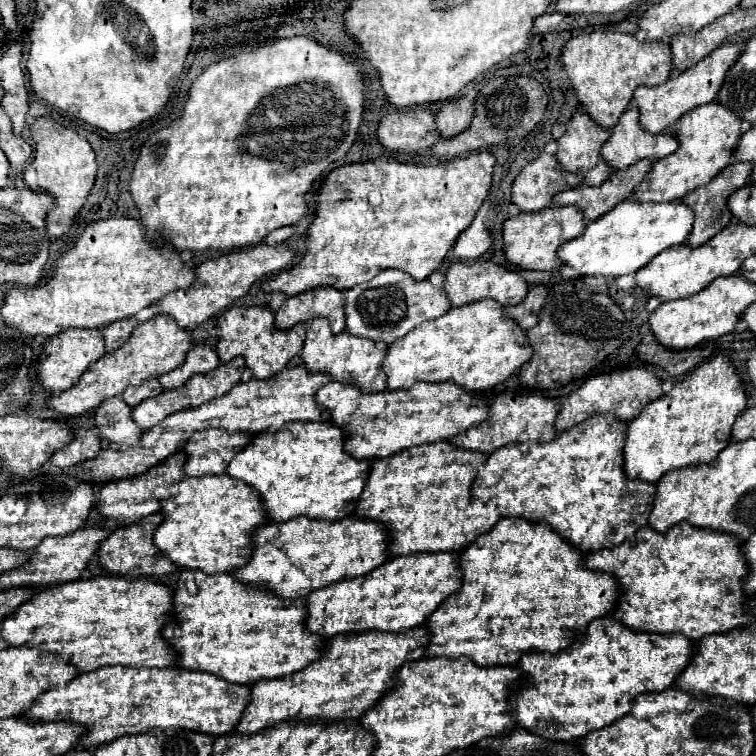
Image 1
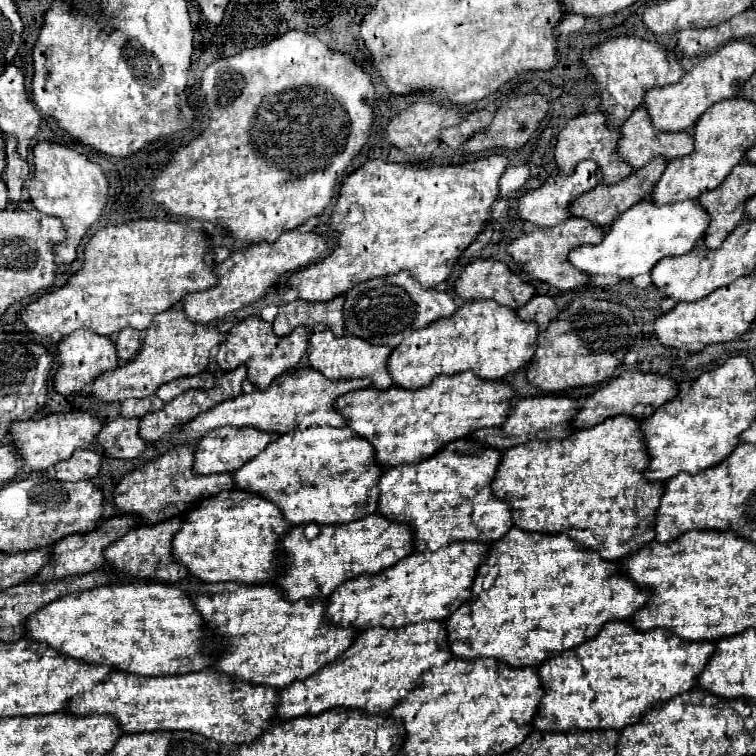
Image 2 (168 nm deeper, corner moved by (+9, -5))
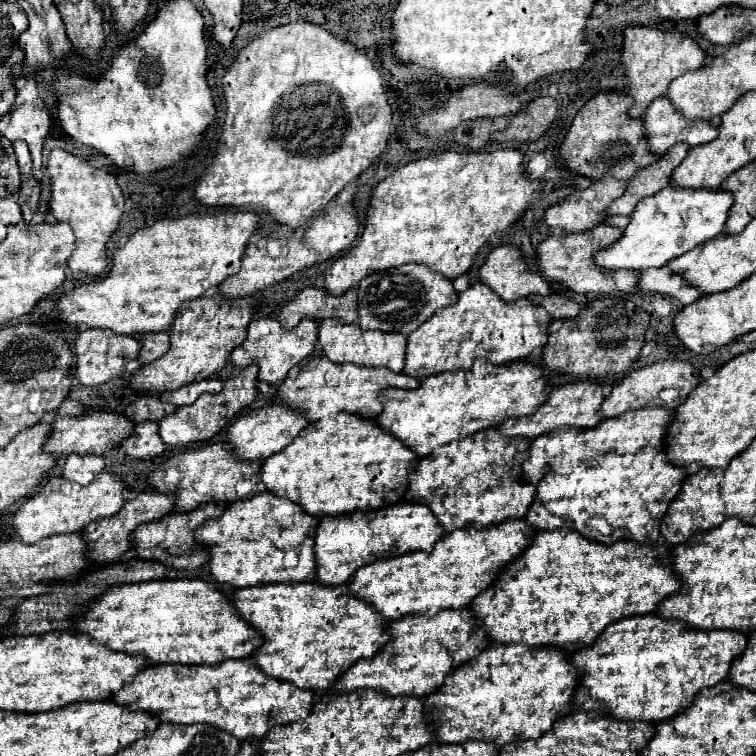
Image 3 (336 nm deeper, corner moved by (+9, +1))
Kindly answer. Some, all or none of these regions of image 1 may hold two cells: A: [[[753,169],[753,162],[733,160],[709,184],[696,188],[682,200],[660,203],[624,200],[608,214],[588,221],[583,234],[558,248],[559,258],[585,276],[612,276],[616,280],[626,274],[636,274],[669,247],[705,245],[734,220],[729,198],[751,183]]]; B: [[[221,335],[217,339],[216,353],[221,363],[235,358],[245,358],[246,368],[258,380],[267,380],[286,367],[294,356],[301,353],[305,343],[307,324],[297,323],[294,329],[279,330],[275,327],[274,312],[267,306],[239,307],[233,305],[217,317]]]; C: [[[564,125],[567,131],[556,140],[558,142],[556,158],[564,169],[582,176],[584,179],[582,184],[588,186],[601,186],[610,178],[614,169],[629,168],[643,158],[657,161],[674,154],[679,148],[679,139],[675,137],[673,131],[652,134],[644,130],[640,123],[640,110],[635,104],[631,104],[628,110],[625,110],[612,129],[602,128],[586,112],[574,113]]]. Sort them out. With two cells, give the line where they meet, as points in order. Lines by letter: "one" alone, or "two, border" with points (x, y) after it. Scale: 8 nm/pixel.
A: two, border (681, 201), (688, 205), (694, 213), (694, 220), (685, 242), (686, 244)
B: one
C: two, border (610, 129), (609, 137), (600, 148), (600, 156), (613, 169)

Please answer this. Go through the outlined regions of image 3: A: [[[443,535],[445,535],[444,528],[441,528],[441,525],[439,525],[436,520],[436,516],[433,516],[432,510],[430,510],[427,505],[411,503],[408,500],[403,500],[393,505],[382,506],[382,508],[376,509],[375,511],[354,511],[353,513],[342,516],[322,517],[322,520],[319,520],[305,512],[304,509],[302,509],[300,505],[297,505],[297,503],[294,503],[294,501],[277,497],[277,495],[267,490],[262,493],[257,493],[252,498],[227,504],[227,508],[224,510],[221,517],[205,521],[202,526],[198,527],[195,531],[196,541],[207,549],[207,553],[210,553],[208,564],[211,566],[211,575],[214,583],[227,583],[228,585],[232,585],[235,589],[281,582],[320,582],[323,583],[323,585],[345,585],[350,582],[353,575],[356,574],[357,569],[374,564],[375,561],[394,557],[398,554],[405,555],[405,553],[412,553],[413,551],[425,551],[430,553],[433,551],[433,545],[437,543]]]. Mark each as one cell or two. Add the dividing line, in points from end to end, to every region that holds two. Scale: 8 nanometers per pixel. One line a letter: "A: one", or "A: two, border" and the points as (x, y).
A: two, border (319, 520), (313, 545), (317, 581)

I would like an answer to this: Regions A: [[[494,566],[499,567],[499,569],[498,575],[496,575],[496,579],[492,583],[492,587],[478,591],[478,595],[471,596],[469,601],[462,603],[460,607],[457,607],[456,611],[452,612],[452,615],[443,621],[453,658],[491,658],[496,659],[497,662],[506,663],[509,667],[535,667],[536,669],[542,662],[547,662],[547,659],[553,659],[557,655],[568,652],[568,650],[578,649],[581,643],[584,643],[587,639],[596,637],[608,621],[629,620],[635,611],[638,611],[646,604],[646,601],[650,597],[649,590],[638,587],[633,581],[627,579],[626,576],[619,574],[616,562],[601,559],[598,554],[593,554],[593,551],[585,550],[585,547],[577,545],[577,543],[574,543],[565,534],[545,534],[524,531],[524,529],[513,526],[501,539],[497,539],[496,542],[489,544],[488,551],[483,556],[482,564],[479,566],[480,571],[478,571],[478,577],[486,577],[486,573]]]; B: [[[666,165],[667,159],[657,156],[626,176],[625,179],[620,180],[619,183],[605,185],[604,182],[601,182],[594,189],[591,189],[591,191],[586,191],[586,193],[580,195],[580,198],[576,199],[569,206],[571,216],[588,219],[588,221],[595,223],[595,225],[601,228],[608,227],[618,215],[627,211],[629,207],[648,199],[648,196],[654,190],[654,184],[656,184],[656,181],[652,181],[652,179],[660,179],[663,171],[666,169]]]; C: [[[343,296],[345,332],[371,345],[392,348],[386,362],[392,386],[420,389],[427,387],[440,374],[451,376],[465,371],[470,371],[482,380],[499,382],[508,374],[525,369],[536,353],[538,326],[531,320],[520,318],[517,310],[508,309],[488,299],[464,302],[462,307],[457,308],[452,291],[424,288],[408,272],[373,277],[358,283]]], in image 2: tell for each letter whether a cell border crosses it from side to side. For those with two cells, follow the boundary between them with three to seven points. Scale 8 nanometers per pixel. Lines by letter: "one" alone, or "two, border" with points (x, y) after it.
A: one
B: one
C: two, border (457, 308), (448, 316), (438, 318), (426, 326), (414, 330), (398, 346), (392, 348)

